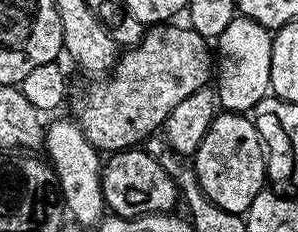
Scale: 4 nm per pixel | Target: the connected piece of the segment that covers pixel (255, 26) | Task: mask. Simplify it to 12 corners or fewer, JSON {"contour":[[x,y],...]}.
{"contour":[[271,28],[216,41],[215,114],[192,166],[242,215],[267,186],[253,112],[271,94]]}

